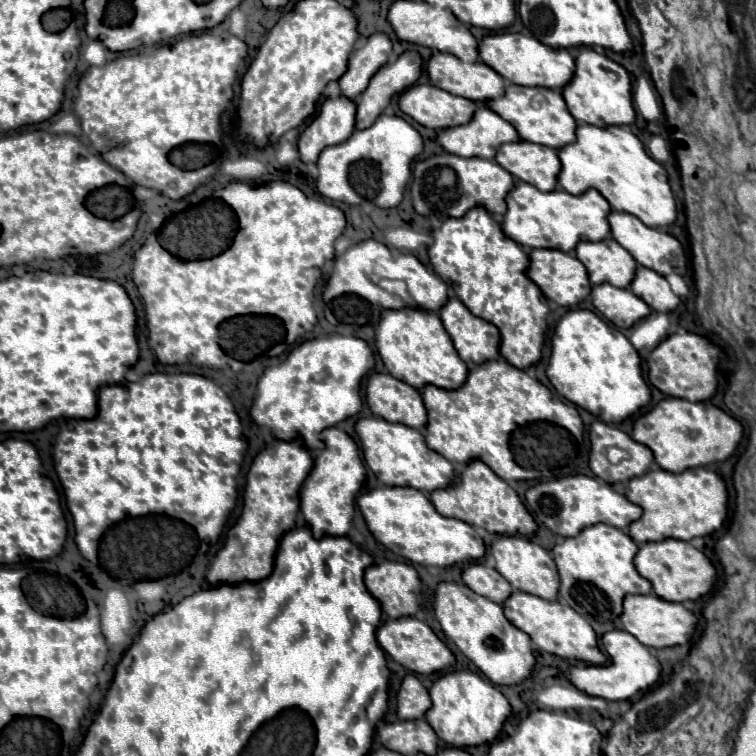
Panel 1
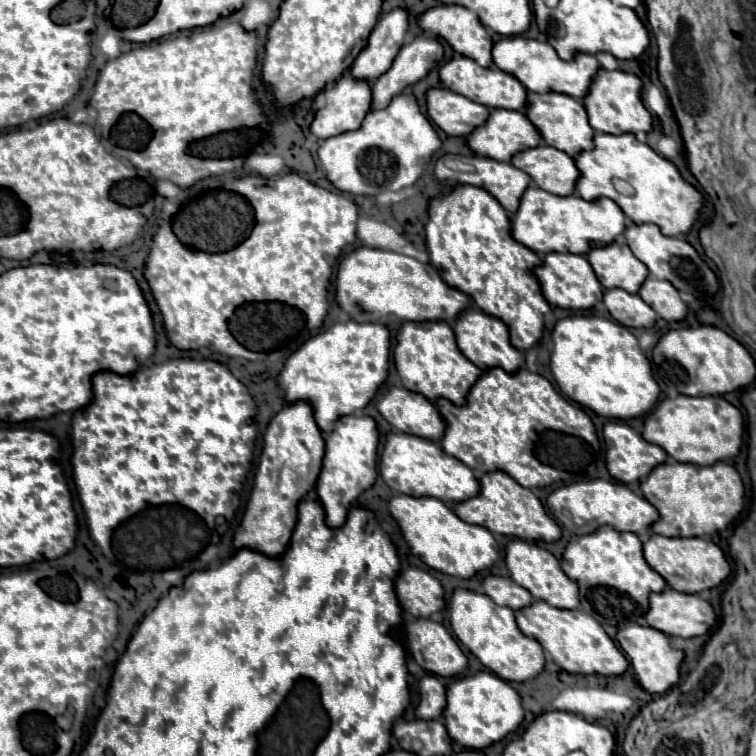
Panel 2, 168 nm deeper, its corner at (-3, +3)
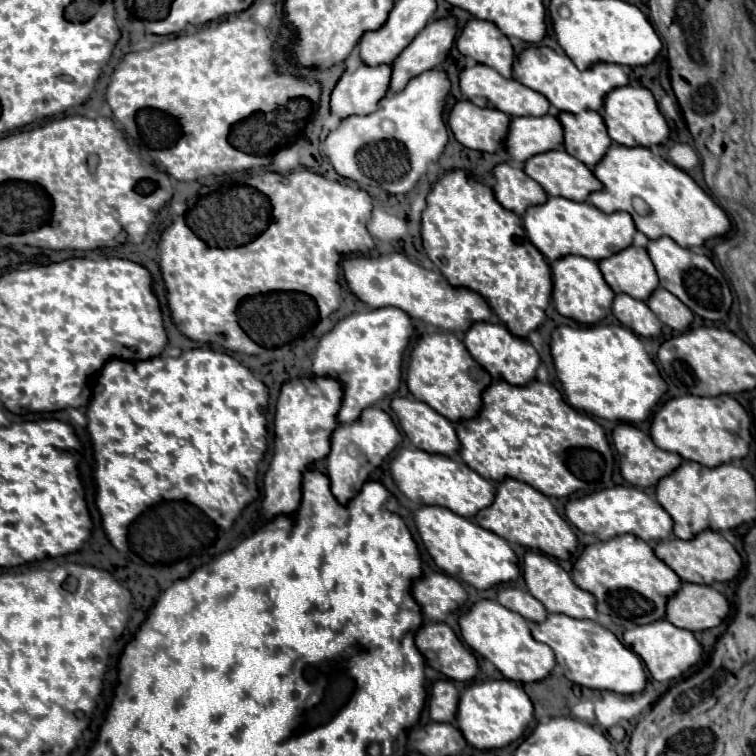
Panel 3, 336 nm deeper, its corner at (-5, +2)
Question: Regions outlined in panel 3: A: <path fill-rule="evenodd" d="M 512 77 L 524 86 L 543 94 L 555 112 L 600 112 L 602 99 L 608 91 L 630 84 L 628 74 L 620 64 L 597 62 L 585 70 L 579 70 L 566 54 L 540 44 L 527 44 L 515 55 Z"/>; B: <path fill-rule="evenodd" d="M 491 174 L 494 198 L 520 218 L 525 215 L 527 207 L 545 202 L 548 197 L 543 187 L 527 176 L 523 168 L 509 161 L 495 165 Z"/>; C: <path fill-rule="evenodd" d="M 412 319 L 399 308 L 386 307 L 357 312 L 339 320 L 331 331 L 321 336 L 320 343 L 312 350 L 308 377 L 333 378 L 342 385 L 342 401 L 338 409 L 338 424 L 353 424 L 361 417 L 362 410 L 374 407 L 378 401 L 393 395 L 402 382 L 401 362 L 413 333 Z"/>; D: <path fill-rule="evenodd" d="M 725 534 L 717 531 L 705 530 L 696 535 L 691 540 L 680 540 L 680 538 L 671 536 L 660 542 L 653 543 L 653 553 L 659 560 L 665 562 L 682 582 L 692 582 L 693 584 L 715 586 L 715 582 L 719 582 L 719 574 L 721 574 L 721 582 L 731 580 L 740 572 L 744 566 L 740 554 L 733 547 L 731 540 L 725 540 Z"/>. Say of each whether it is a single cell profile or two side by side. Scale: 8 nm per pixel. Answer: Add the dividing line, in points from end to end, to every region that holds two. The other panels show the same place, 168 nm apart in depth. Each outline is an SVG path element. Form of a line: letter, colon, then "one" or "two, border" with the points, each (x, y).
A: one
B: one
C: one
D: one

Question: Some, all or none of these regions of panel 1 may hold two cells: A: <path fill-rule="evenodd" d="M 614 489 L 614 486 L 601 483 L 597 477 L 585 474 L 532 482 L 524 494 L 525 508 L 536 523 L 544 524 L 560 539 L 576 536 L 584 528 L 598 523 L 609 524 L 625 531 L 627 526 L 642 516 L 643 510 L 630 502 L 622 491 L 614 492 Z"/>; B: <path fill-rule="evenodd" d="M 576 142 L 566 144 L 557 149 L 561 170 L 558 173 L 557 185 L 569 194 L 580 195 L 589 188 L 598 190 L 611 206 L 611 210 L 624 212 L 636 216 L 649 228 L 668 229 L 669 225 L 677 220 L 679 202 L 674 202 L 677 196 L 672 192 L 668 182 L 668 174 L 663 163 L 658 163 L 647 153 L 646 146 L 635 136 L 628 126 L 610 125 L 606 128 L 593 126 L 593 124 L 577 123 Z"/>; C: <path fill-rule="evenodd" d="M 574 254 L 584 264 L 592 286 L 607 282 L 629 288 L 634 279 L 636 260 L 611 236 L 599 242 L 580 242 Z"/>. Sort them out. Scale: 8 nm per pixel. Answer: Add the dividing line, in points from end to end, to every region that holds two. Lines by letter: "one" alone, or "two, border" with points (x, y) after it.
A: one
B: one
C: one

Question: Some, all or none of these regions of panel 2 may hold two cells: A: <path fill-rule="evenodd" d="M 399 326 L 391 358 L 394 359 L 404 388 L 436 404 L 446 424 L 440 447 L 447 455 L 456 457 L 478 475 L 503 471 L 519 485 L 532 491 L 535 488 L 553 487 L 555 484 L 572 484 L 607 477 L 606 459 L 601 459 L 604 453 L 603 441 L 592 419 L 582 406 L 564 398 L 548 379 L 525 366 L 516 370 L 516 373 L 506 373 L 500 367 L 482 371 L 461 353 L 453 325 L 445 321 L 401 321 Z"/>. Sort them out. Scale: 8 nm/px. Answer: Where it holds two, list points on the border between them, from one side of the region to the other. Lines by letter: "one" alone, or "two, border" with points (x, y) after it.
A: two, border (484, 372), (473, 383), (464, 404), (454, 404), (444, 398), (441, 398), (436, 404)

